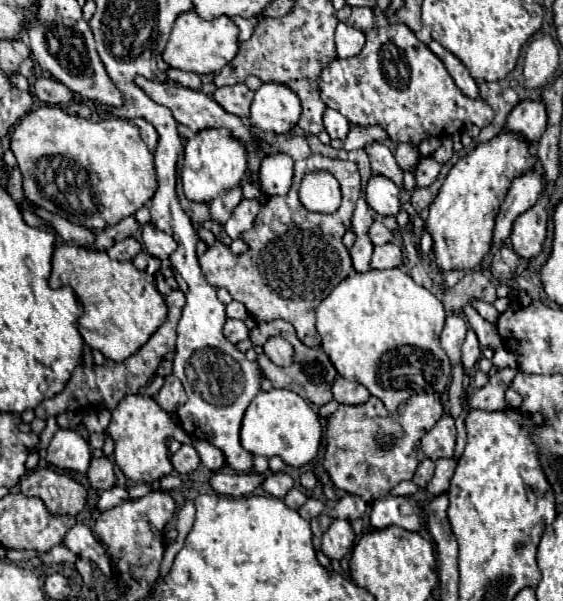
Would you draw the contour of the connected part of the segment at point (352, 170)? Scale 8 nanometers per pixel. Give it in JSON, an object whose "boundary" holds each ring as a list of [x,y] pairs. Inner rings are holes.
{"boundary":[[[313,154],[295,162],[291,190],[285,196],[269,198],[263,210],[257,214],[253,228],[241,236],[249,244],[249,250],[235,256],[227,246],[215,242],[215,246],[207,248],[207,252],[199,258],[207,284],[213,288],[227,288],[233,300],[241,302],[255,322],[277,318],[291,322],[299,340],[317,348],[321,338],[315,330],[315,308],[343,278],[353,272],[349,250],[341,238],[351,226],[351,212],[355,210],[355,200],[359,200],[359,196],[361,182],[355,162]],[[309,172],[329,172],[337,178],[343,200],[335,214],[309,212],[299,202],[299,184]]]}

